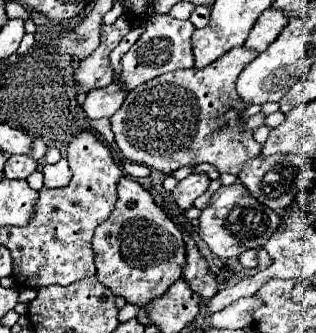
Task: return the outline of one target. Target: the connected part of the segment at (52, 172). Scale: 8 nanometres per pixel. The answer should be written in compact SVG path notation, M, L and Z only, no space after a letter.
M62 158L58 164L46 164L42 174L44 174L46 188L66 188L72 178L72 172L68 168L66 158Z

